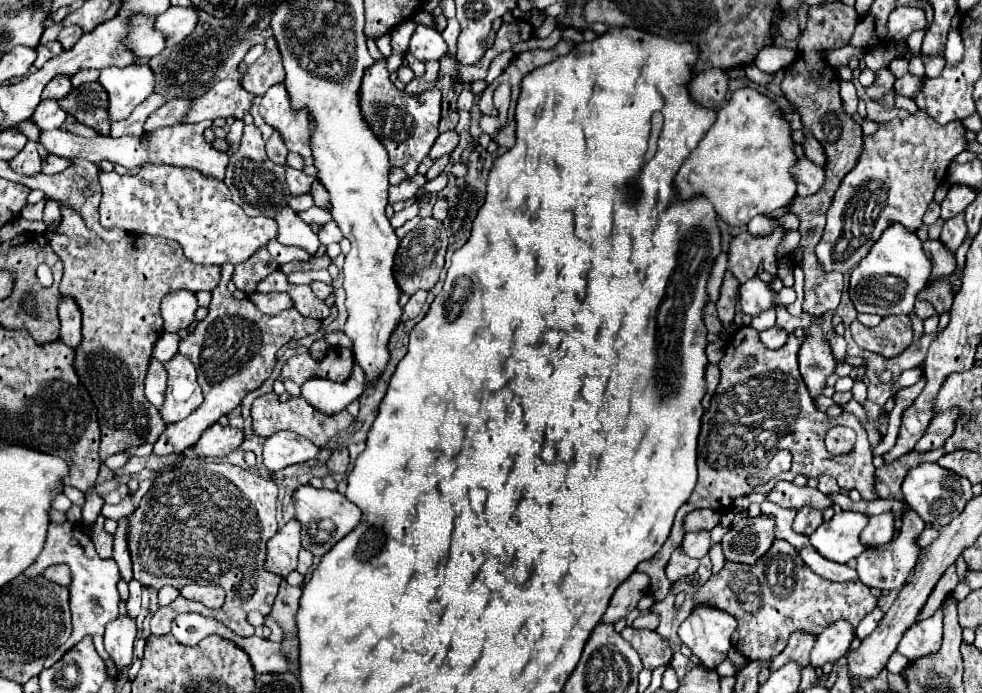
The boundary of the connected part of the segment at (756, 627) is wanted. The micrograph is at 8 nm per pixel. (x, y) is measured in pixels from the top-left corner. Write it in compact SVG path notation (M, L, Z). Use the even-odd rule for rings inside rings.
M776 540L772 550L768 550L768 554L764 554L754 566L728 560L696 594L696 604L716 604L738 620L732 644L750 660L778 656L786 648L788 636L796 630L820 634L840 618L858 626L858 622L876 608L868 586L862 582L840 584L820 578L804 566L796 548L784 540Z

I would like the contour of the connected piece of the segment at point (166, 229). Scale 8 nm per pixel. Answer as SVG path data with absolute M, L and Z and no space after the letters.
M144 164L144 168L130 176L120 176L118 172L104 172L100 170L100 186L102 186L102 200L100 200L100 222L104 228L122 228L126 232L138 234L156 234L168 240L176 240L186 256L202 266L210 264L240 264L248 260L260 246L268 244L268 240L276 238L276 222L272 218L250 218L244 210L232 202L228 188L222 182L204 178L196 174L192 168L182 166L164 166L164 164Z

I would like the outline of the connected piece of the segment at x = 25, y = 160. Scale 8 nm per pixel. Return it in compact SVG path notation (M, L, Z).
M28 140L26 146L22 148L22 152L10 160L10 166L14 172L18 174L36 174L40 172L40 156L38 156L38 150L36 150L36 142Z

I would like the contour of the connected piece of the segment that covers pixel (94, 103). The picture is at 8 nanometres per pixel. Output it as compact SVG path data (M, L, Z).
M98 80L72 88L64 98L58 100L58 104L80 124L96 128L102 136L109 134L112 120L108 114L108 92Z

